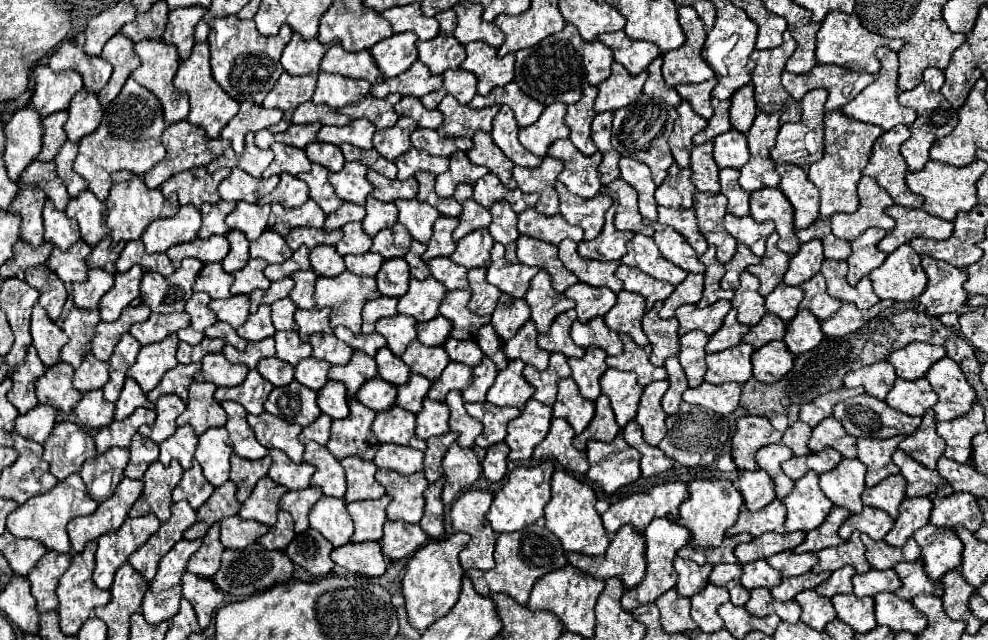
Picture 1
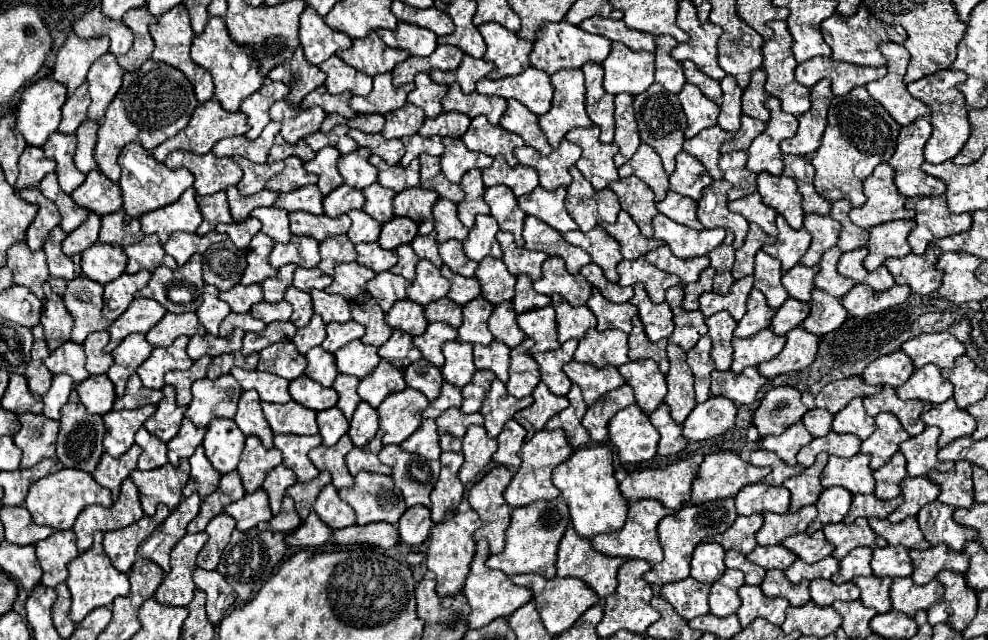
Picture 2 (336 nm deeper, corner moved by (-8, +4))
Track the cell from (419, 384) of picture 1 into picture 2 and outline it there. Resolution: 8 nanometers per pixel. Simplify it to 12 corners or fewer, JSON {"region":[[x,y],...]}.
{"region":[[426,358],[404,370],[410,388],[436,400],[444,382]]}

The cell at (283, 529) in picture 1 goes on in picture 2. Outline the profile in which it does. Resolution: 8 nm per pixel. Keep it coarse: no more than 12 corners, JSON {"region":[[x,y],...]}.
{"region":[[284,496],[282,510],[256,528],[292,532],[300,516],[290,496]]}

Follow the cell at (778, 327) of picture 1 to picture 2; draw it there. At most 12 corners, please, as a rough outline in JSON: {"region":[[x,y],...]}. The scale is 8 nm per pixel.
{"region":[[788,298],[772,318],[772,332],[784,336],[800,326],[810,306]]}

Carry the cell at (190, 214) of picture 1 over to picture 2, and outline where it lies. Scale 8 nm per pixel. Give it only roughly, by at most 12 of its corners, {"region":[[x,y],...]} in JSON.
{"region":[[194,188],[176,202],[140,216],[144,234],[164,244],[172,232],[202,222]]}

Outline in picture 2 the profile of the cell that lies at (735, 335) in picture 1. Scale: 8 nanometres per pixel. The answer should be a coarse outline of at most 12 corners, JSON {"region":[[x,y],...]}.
{"region":[[752,290],[748,312],[734,336],[748,338],[770,326],[770,308],[760,290]]}

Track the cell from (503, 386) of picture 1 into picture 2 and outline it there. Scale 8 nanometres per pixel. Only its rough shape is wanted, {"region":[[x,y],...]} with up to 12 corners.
{"region":[[512,350],[508,392],[530,396],[540,368],[530,354]]}

